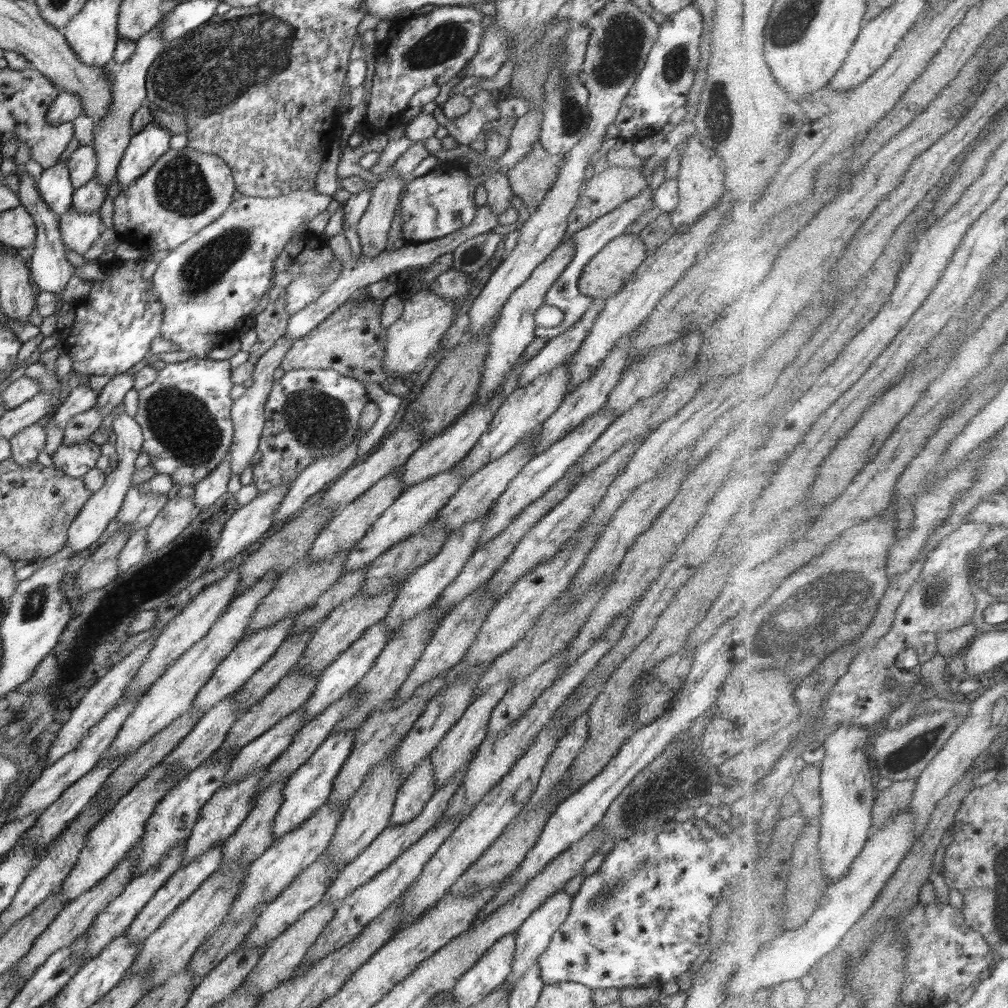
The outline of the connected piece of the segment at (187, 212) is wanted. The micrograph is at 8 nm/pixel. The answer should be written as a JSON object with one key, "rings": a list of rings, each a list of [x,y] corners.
{"rings":[[[184,147],[183,149],[168,149],[153,165],[148,172],[141,175],[130,186],[127,186],[124,190],[120,191],[118,196],[114,198],[114,227],[117,237],[124,243],[131,244],[134,248],[137,248],[141,252],[148,250],[152,251],[174,251],[178,246],[185,244],[192,236],[200,233],[206,226],[210,226],[212,222],[215,222],[224,212],[230,207],[233,202],[234,192],[236,192],[235,182],[232,176],[232,169],[216,154],[206,154],[199,150],[194,150],[190,147]]]}

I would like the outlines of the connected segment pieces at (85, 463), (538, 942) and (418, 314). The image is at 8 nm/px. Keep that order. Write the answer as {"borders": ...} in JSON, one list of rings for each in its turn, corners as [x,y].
{"borders":[[[[89,438],[84,442],[60,445],[51,458],[57,469],[60,469],[72,478],[82,478],[89,470],[96,468],[96,461],[101,455],[100,444],[96,444]]],[[[562,887],[561,890],[558,890],[552,896],[548,897],[536,910],[532,911],[532,914],[517,928],[515,931],[516,950],[514,951],[512,974],[510,974],[504,982],[509,986],[510,994],[516,982],[518,982],[518,979],[526,973],[528,968],[537,962],[538,957],[548,948],[553,934],[560,928],[560,925],[569,915],[571,904],[572,896],[565,892]]],[[[422,290],[404,301],[401,316],[387,328],[382,367],[389,372],[389,377],[402,378],[404,374],[418,373],[425,367],[426,359],[444,340],[444,334],[454,318],[454,310],[456,304],[452,299],[428,290]]]]}

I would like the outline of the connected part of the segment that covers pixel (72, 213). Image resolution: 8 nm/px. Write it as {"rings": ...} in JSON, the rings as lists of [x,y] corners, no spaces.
{"rings":[[[72,206],[59,219],[62,243],[65,249],[84,255],[98,238],[104,228],[98,213],[80,213]]]}

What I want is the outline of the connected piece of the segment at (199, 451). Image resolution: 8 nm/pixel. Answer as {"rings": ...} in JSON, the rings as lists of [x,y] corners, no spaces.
{"rings":[[[192,358],[184,360],[184,362],[176,362],[176,364],[166,364],[164,368],[159,370],[158,376],[152,384],[138,391],[138,410],[136,414],[134,414],[134,420],[136,420],[142,429],[143,443],[141,452],[148,453],[148,458],[150,458],[149,465],[155,468],[157,474],[169,474],[171,481],[174,484],[180,484],[180,486],[196,484],[204,477],[208,476],[225,458],[227,458],[227,453],[229,452],[232,439],[234,438],[234,423],[231,419],[231,408],[234,400],[230,397],[230,390],[232,390],[234,384],[230,381],[230,374],[232,374],[230,360],[218,361]]]}

